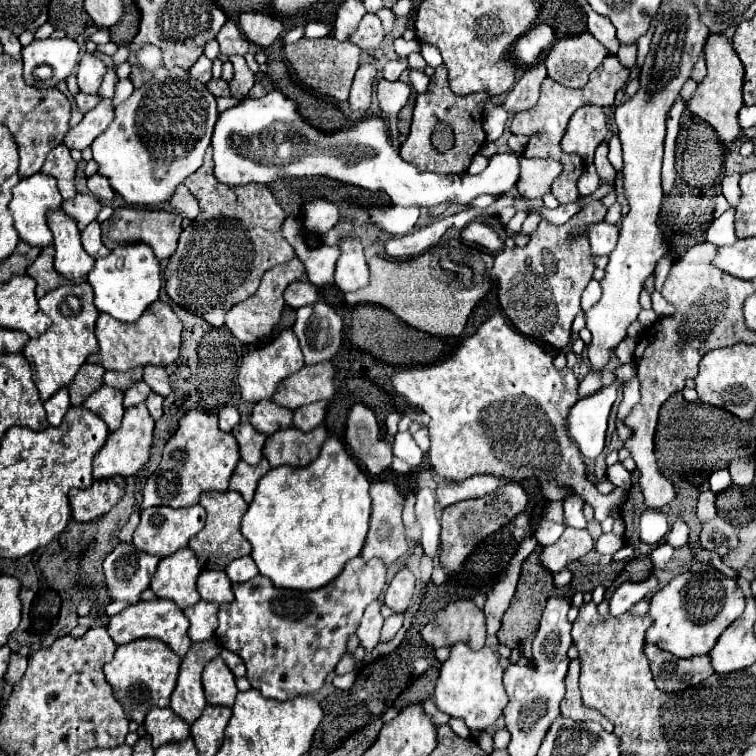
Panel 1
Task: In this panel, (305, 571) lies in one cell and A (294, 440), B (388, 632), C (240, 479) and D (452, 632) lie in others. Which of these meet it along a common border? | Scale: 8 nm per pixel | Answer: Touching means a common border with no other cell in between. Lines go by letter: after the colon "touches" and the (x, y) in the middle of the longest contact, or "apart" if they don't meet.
A: touches (305, 465)
B: apart
C: touches (257, 484)
D: apart

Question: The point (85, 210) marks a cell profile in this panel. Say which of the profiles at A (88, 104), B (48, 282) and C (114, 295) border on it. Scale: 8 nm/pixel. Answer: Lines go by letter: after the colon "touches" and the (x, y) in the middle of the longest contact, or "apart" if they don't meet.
A: apart
B: apart
C: apart

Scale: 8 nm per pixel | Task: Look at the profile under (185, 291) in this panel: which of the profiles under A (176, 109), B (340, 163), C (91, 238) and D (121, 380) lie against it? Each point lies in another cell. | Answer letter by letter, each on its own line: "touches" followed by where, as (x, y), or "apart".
A: touches (199, 167)
B: touches (223, 183)
C: apart
D: apart

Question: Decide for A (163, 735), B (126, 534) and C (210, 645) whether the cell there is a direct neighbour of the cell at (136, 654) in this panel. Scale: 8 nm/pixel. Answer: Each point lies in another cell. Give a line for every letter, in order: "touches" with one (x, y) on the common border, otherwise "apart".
A: touches (160, 706)
B: apart
C: touches (175, 681)

